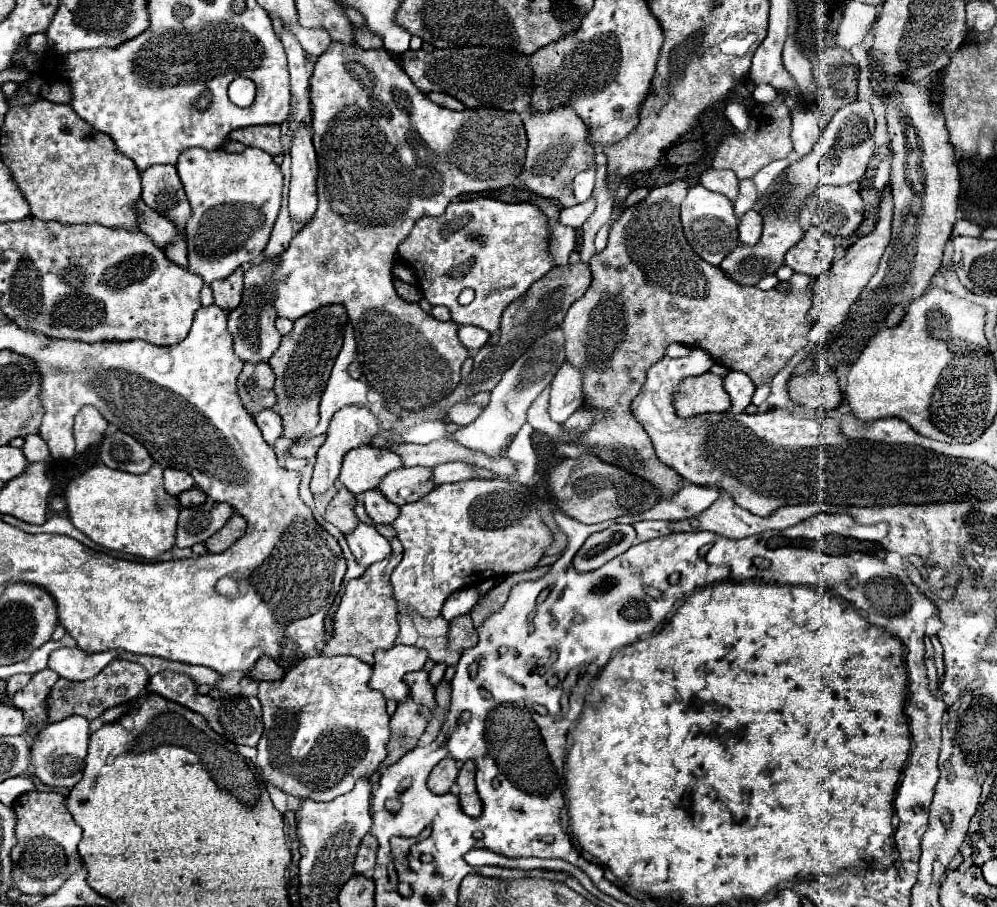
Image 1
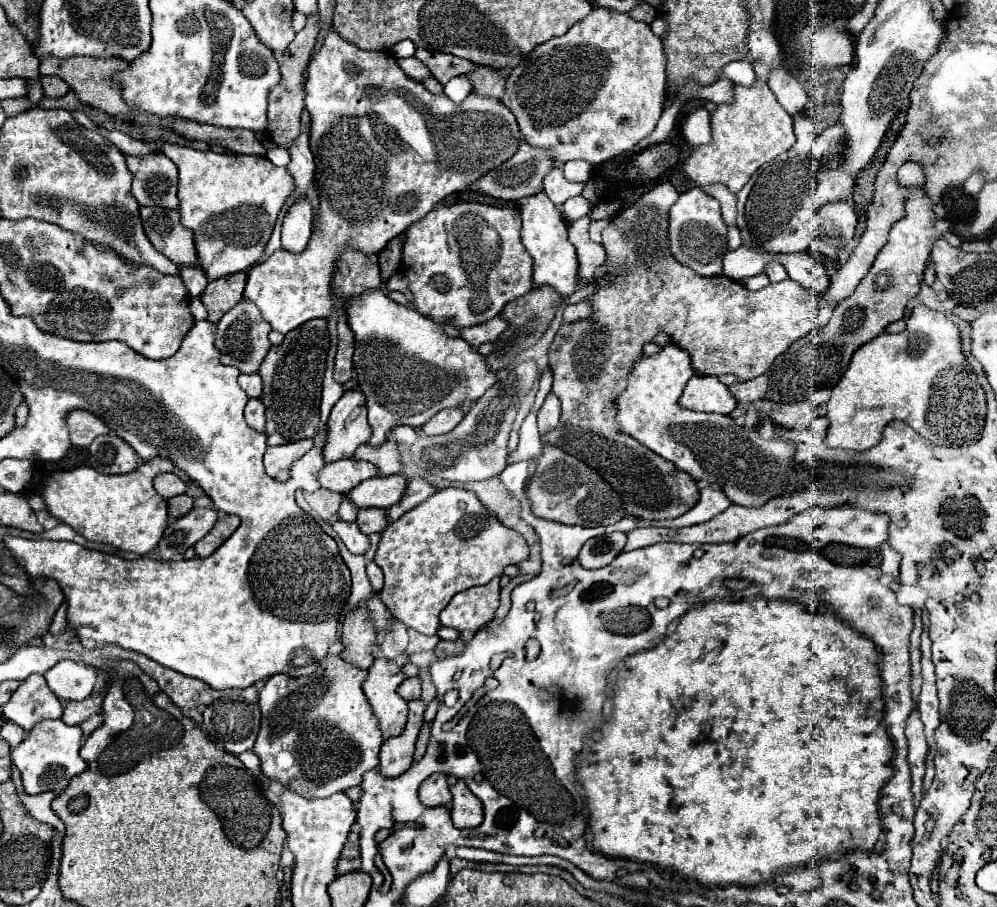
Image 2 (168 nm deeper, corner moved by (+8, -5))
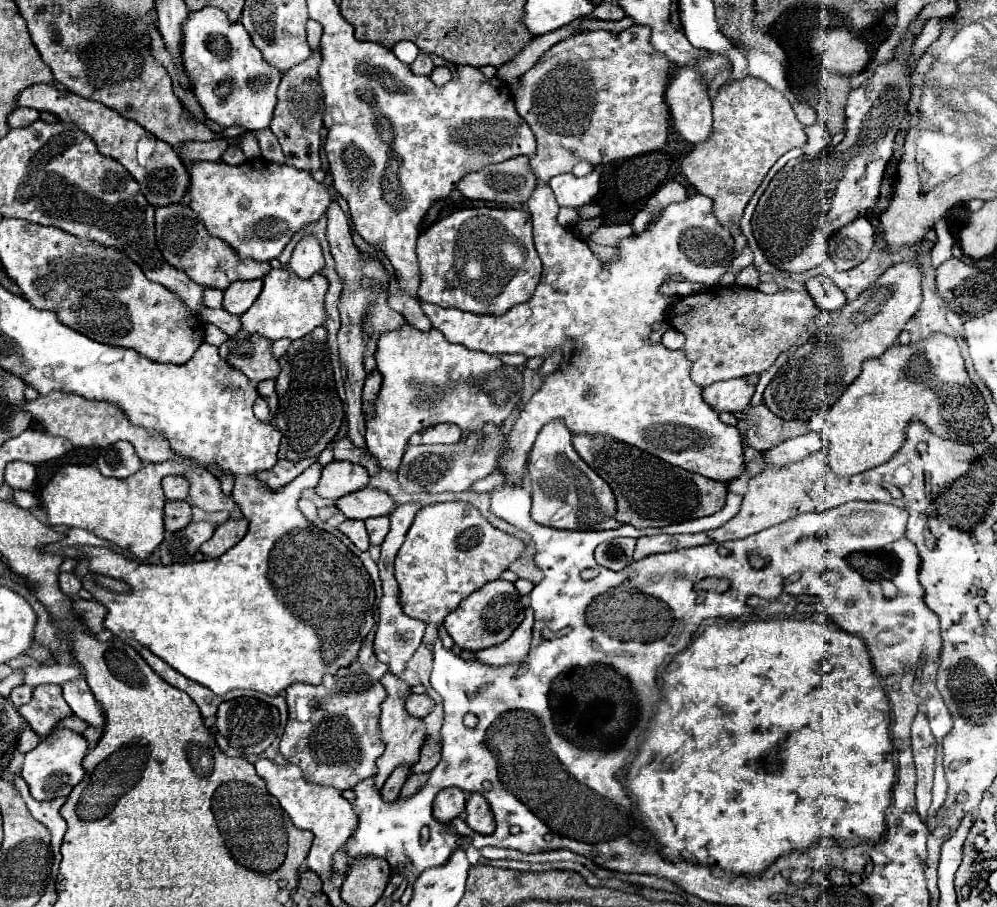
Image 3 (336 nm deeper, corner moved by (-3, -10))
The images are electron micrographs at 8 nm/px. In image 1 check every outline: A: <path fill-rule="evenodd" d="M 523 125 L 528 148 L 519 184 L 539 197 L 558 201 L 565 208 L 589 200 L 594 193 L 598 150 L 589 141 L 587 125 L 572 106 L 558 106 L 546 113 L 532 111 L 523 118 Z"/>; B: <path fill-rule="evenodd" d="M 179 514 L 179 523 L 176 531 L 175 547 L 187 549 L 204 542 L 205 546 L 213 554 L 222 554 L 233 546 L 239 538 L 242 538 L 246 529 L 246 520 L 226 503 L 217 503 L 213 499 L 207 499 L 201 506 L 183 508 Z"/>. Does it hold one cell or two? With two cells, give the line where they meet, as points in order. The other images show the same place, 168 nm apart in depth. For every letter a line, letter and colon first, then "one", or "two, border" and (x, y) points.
A: two, border (595, 168), (591, 167), (580, 171), (571, 180), (573, 194), (578, 202)
B: two, border (235, 512), (220, 528), (204, 542)

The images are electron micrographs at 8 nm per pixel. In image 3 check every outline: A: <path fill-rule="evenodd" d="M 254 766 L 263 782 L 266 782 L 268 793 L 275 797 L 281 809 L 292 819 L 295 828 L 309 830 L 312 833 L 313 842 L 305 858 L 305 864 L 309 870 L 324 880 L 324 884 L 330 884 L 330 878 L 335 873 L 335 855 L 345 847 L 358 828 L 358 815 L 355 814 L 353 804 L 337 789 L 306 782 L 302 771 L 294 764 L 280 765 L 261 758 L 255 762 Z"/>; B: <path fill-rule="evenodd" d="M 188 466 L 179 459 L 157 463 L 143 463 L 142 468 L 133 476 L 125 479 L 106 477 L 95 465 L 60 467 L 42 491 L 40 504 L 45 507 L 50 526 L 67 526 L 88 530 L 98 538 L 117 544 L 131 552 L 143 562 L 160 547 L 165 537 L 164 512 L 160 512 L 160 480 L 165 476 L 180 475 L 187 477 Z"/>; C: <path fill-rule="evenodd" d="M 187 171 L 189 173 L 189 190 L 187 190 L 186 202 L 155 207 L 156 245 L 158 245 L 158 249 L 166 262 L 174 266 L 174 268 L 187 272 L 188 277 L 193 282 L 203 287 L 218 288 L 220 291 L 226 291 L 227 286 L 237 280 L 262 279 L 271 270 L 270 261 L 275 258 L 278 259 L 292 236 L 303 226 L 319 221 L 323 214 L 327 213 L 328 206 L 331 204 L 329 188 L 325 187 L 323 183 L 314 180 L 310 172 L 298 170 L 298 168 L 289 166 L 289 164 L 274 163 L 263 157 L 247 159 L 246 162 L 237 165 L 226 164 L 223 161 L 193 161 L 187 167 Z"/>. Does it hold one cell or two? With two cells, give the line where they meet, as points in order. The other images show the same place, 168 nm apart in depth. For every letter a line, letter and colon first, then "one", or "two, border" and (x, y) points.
A: one
B: one
C: two, border (186, 202), (205, 229), (212, 236), (221, 239), (240, 259), (269, 263)

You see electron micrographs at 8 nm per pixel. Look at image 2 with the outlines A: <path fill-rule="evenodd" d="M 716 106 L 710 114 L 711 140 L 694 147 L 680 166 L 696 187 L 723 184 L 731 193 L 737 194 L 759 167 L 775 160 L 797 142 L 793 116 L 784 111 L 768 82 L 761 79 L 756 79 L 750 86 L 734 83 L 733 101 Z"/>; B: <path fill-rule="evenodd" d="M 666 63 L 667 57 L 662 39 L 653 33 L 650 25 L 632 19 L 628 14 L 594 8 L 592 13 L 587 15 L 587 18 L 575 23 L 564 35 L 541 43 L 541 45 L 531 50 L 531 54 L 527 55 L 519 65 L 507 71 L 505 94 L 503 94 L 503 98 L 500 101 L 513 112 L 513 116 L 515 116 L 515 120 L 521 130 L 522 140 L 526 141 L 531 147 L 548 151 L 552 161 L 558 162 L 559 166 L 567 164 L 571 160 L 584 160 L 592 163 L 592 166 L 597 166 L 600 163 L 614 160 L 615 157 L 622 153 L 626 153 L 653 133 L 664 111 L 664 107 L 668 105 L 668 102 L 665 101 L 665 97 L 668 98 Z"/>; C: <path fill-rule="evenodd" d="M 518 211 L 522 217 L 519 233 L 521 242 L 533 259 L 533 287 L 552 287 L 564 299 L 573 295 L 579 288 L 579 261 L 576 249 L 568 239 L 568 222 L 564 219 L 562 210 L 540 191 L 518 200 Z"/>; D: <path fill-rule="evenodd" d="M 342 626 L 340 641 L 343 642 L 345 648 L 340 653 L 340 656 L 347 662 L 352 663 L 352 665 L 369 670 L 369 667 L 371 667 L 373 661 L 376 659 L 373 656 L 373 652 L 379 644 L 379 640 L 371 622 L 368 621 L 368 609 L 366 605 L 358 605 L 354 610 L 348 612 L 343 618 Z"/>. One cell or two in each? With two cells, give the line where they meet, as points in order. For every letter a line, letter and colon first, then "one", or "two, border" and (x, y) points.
A: one
B: one
C: one
D: one

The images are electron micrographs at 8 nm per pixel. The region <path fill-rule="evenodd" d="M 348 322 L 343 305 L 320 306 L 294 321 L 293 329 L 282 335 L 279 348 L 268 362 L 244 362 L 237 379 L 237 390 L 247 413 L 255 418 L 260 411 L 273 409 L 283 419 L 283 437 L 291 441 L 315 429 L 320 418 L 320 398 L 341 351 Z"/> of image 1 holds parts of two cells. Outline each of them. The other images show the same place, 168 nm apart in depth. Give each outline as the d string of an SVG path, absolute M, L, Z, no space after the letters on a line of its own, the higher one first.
M330 304L320 306L320 309L295 320L291 332L282 335L279 348L268 364L276 377L274 391L277 404L273 410L283 419L283 437L293 441L317 427L320 398L325 391L333 363L341 351L348 322L345 307Z
M244 362L237 379L237 390L241 403L253 418L259 415L260 411L273 409L277 404L275 379L268 362Z

